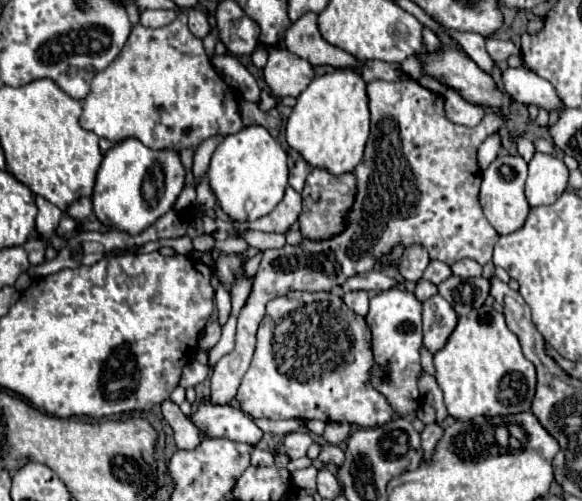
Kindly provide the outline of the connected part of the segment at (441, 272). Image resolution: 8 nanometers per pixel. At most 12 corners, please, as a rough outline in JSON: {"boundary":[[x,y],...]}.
{"boundary":[[430,262],[424,280],[434,284],[452,276],[452,268],[444,262]]}

